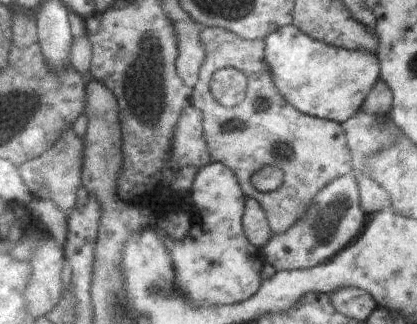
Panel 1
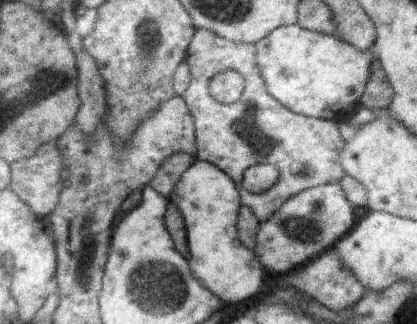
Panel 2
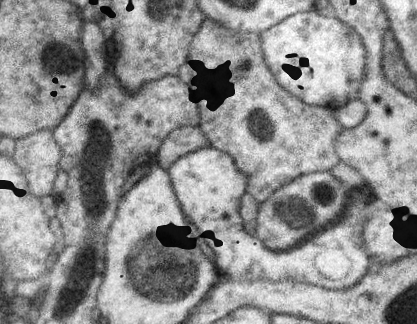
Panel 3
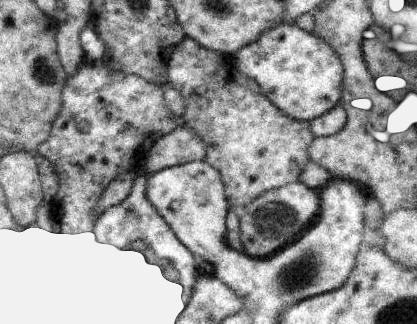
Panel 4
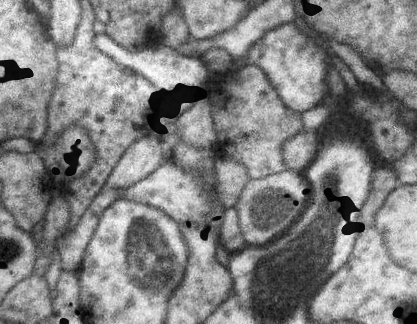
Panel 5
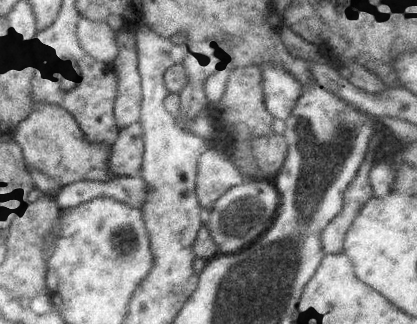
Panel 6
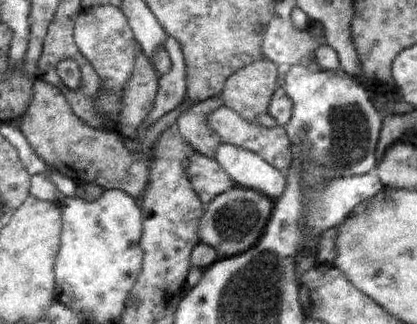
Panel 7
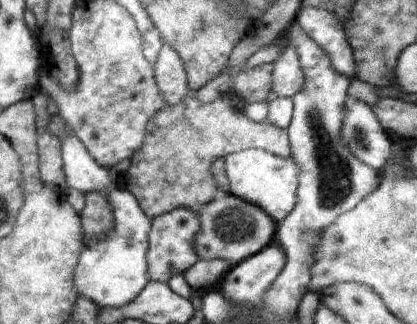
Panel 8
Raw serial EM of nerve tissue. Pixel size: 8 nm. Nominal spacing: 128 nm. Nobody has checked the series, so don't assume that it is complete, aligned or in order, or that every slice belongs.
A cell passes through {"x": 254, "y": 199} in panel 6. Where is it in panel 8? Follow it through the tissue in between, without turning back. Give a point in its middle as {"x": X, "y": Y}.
{"x": 233, "y": 230}

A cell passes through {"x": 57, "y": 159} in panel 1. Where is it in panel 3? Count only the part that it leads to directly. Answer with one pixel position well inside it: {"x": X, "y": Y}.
{"x": 39, "y": 156}

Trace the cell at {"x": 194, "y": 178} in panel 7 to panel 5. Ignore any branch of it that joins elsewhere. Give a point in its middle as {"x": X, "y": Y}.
{"x": 232, "y": 178}

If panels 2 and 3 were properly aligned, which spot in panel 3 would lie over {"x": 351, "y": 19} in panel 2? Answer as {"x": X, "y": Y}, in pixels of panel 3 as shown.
{"x": 366, "y": 8}

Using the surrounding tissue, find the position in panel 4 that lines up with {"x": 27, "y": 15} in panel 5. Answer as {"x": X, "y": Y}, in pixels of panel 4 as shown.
{"x": 28, "y": 17}

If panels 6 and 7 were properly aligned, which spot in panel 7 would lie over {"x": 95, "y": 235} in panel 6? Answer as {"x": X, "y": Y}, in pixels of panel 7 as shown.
{"x": 99, "y": 234}

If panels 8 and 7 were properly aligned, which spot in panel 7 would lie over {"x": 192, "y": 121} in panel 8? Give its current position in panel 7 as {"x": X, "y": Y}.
{"x": 185, "y": 118}

